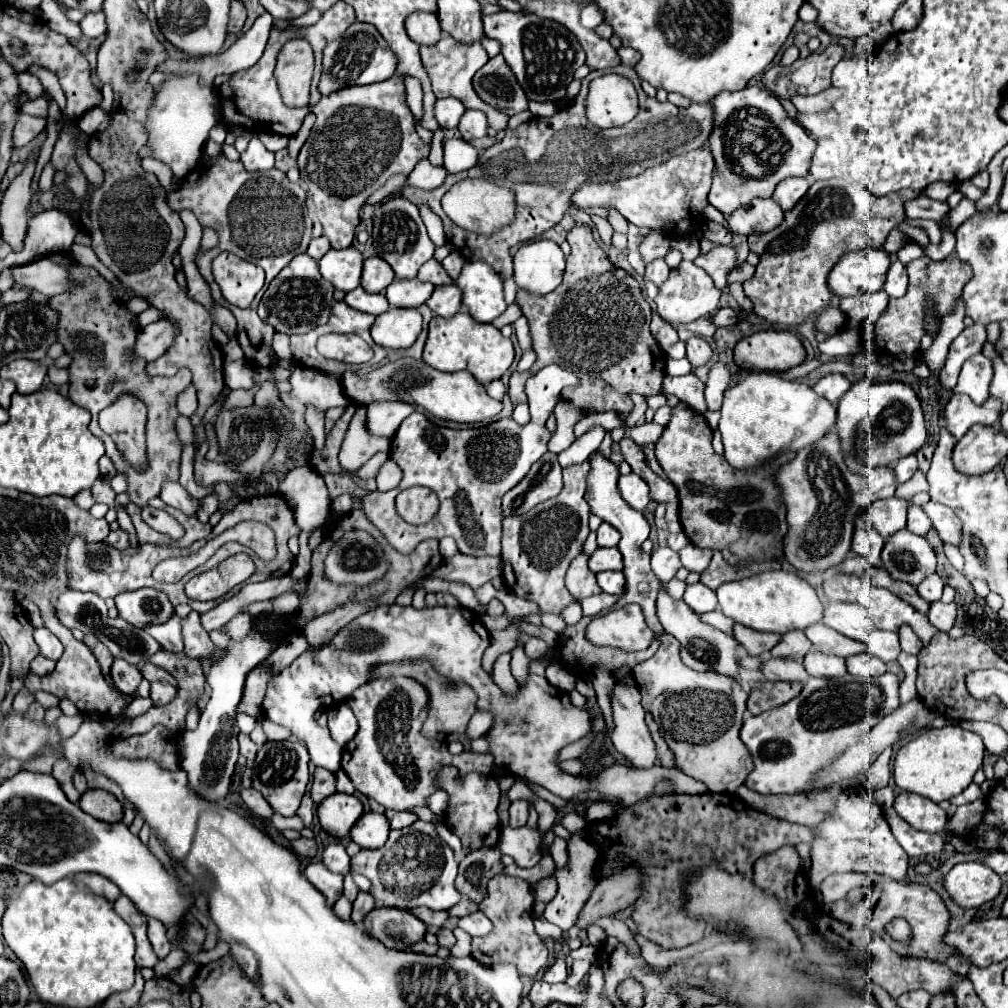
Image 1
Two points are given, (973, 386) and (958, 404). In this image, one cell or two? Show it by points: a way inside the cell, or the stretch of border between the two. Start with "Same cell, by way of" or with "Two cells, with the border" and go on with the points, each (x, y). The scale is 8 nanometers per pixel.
Two cells, with the border (954, 392), (968, 395), (973, 400), (973, 403), (977, 405), (985, 403), (990, 396)

